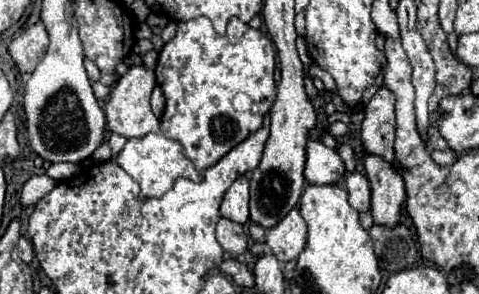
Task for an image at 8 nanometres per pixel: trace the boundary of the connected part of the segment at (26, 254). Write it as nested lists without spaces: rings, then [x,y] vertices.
[[[20,237],[18,241],[18,253],[20,253],[20,259],[24,263],[30,263],[34,259],[34,249],[32,249],[32,241],[28,237]]]

